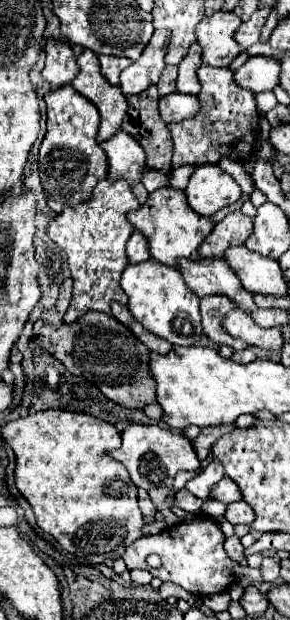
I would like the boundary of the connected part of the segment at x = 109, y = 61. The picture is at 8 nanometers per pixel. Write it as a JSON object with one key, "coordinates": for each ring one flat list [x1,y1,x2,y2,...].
{"coordinates":[[102,55,100,57,100,65,102,65,102,75,112,83,112,85,118,85,118,77,120,77,120,71,124,67,128,67,132,61,126,59,126,57,110,57,110,55]]}

